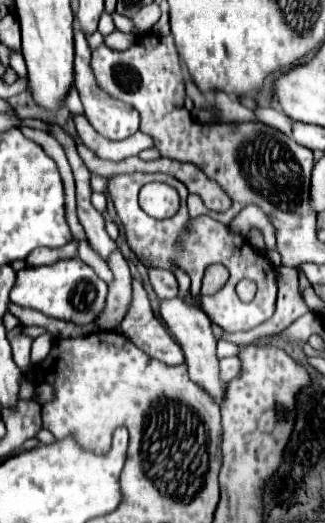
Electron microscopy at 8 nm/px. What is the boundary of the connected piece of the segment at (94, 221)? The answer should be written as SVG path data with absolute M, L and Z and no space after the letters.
M51 125L51 135L57 137L59 143L65 147L67 159L71 163L71 169L73 169L73 175L75 175L75 183L77 183L77 215L79 215L79 223L85 229L87 241L89 241L91 249L95 249L95 253L103 261L109 261L111 253L117 251L117 243L107 235L103 215L91 205L89 169L83 165L83 159L79 157L77 149L75 149L75 141L63 129L59 129L57 125Z

